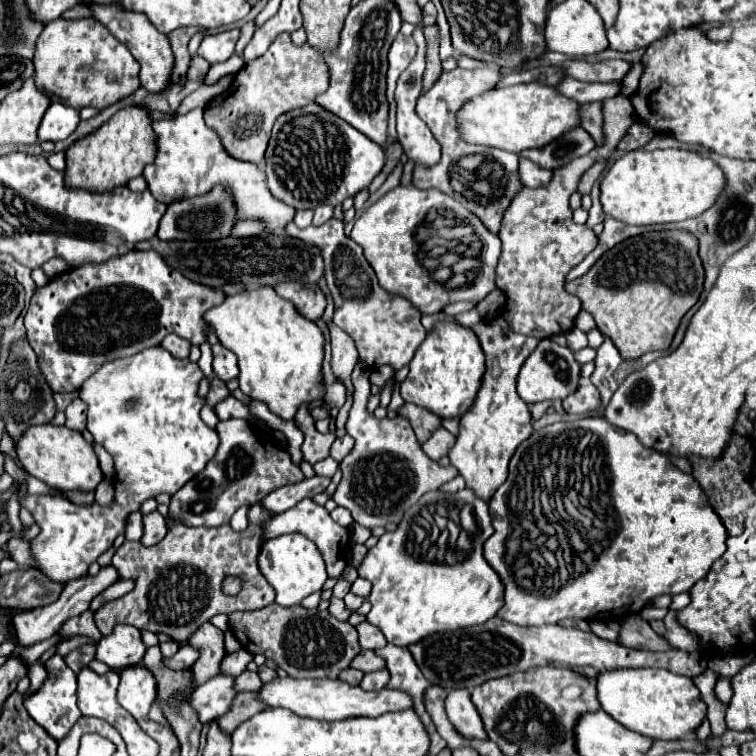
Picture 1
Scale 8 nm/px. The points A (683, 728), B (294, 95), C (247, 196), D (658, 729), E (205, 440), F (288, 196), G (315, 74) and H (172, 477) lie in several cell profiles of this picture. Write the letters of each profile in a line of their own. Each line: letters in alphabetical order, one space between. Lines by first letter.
A D
B G
C
E H
F

